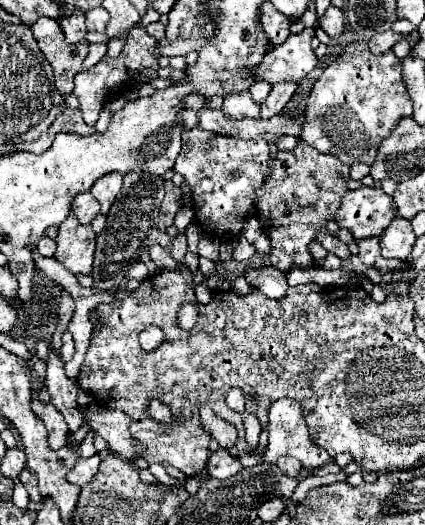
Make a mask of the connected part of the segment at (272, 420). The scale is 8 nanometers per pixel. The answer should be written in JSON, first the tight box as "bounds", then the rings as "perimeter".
{"bounds":[259,398,331,470],"perimeter":[[[281,398],[269,408],[269,426],[267,426],[267,430],[269,430],[269,444],[263,450],[259,464],[277,464],[277,460],[281,456],[293,456],[301,462],[303,467],[313,470],[313,468],[319,468],[319,466],[323,466],[331,460],[331,456],[323,448],[319,448],[311,442],[309,432],[307,432],[307,424],[303,420],[301,404],[291,400],[291,398]]]}

